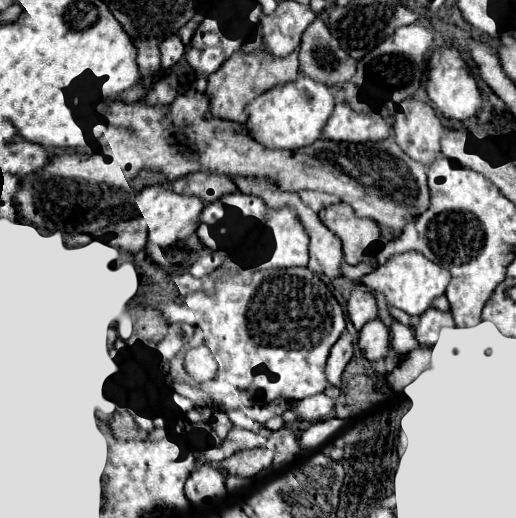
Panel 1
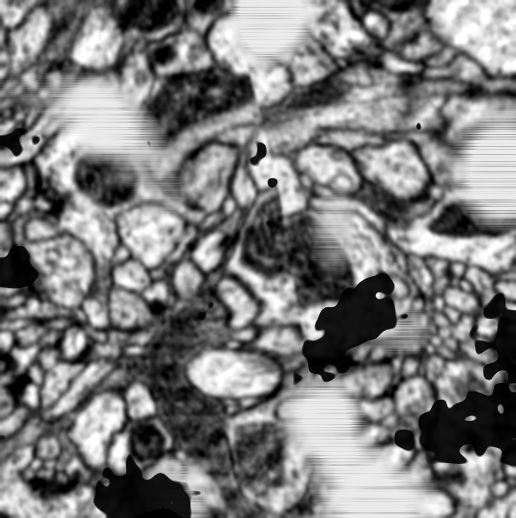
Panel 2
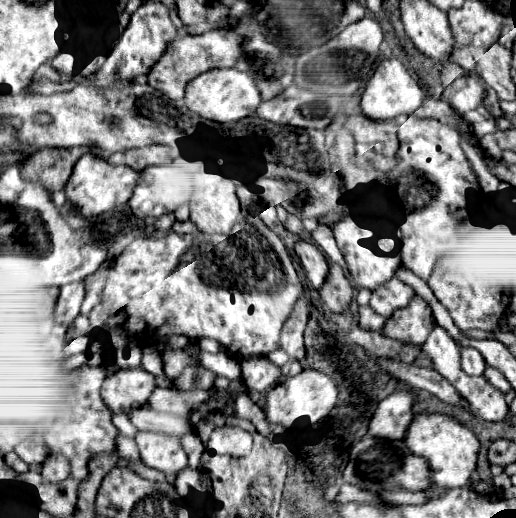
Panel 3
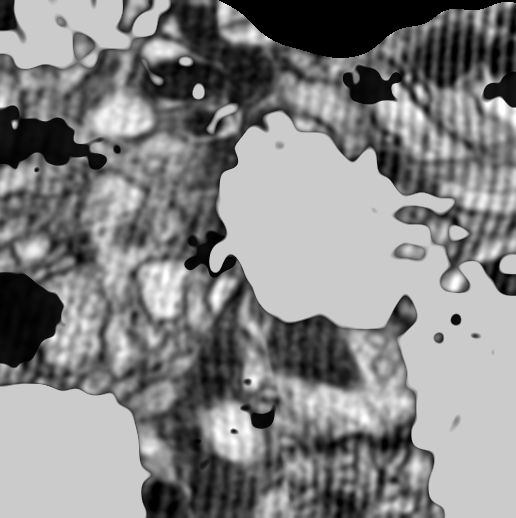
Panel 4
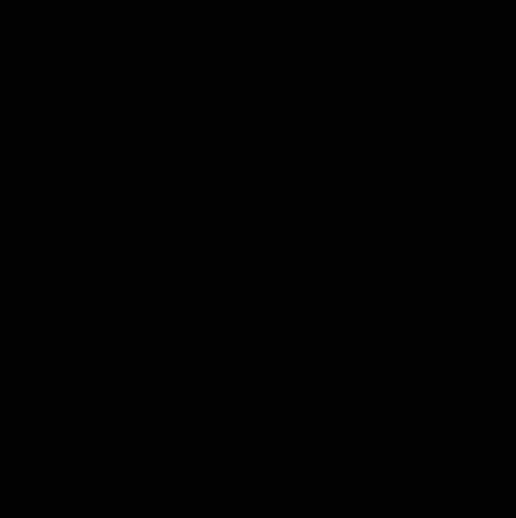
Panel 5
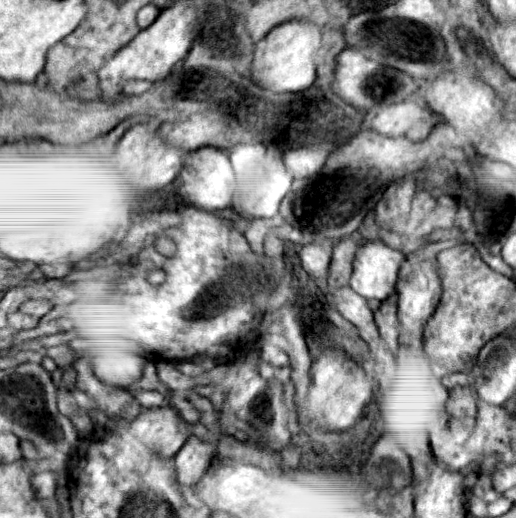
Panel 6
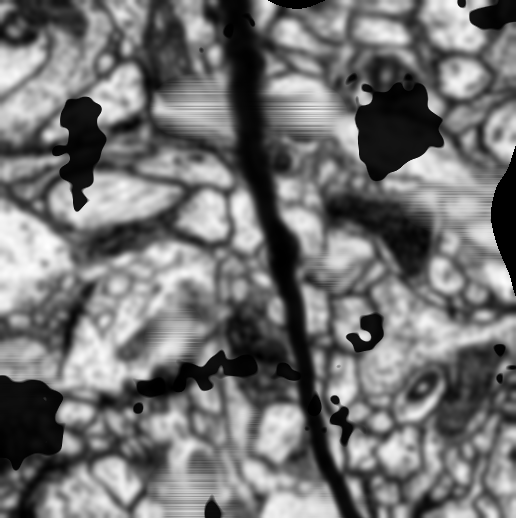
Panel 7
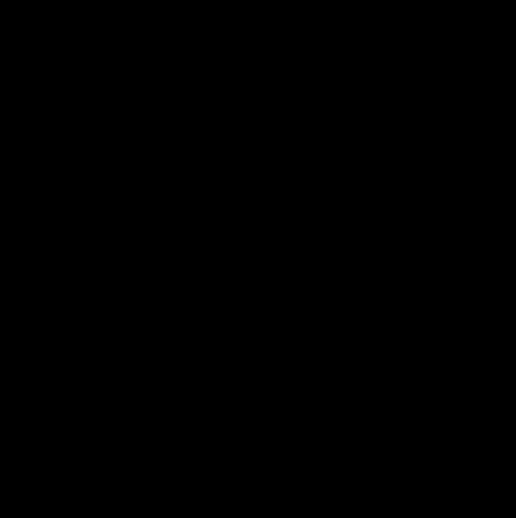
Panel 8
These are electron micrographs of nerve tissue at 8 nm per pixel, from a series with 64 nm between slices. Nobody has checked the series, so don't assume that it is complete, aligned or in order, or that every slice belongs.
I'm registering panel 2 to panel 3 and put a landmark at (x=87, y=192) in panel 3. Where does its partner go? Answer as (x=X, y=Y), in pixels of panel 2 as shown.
(x=403, y=173)

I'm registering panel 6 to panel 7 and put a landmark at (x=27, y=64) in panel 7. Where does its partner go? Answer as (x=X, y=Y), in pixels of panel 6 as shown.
(x=61, y=22)

